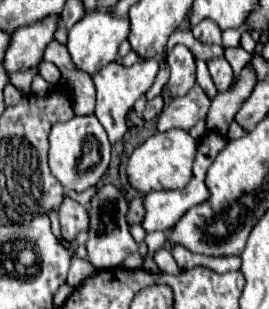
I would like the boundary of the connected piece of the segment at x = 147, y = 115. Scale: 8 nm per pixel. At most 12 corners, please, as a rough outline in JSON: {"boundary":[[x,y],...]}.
{"boundary":[[161,96],[149,100],[143,118],[157,118],[163,108]]}

